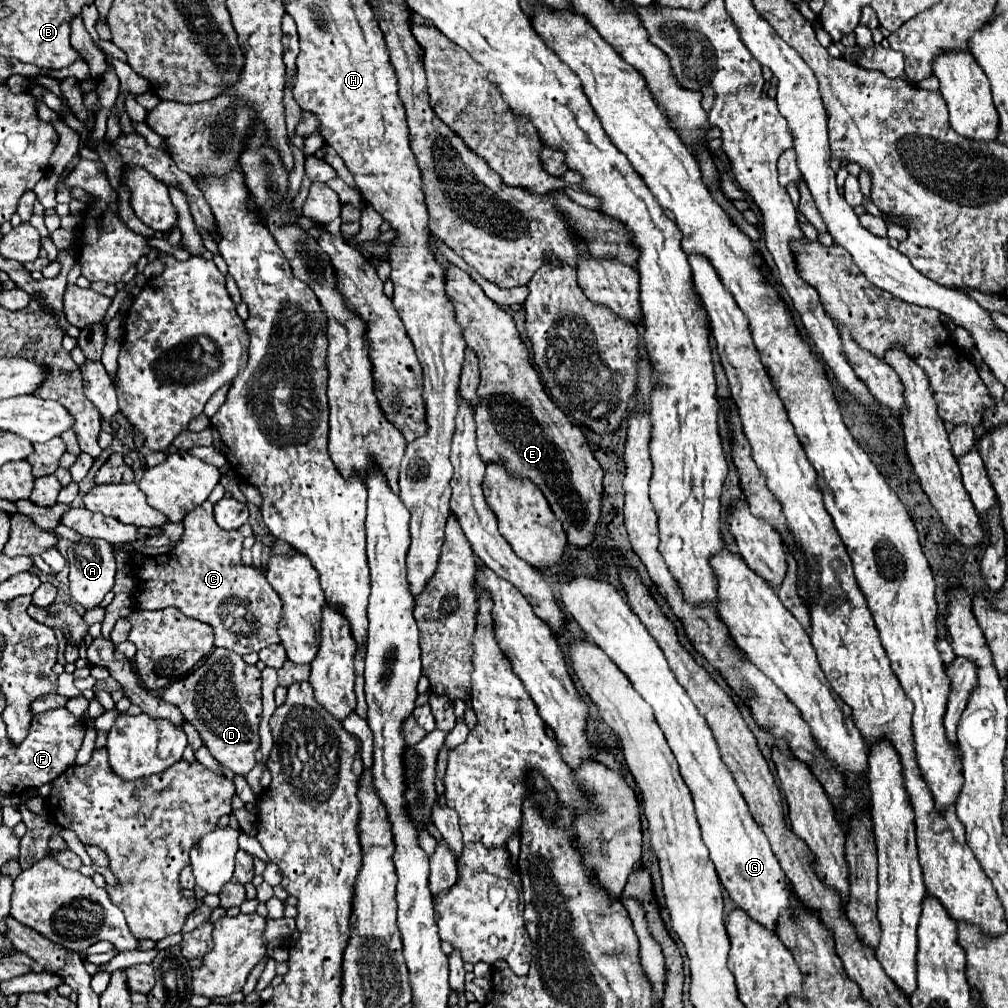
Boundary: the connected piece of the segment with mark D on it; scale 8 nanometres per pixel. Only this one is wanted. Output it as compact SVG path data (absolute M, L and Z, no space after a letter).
M213 649L209 659L197 667L191 675L175 681L163 691L163 699L177 705L183 717L199 731L209 753L223 763L227 769L239 775L247 775L255 767L255 751L259 749L259 719L261 719L261 671L253 665L249 667L241 655L229 649Z

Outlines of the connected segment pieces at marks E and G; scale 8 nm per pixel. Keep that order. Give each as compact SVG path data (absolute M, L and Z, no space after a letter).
M455 265L447 269L445 289L449 293L449 299L455 305L457 321L463 327L463 337L467 341L467 347L475 349L475 355L479 357L481 385L479 385L477 395L481 401L479 401L479 407L475 411L475 421L477 421L477 447L479 447L481 459L485 463L499 463L511 475L533 481L543 491L555 517L563 523L563 529L567 533L567 541L579 549L589 547L593 537L595 537L595 527L597 527L597 521L601 515L603 469L597 463L597 459L593 457L581 425L571 423L569 417L545 393L543 383L539 379L539 373L529 359L529 351L519 337L519 331L515 327L513 317L507 311L503 311L497 303L493 303L483 293L483 289L465 271L461 271Z
M589 577L571 579L569 583L563 583L561 599L565 611L573 615L585 635L597 647L601 647L611 661L615 661L615 665L627 675L635 691L653 707L657 725L661 727L679 763L681 777L685 779L693 795L703 843L711 851L711 861L729 897L753 921L769 927L769 931L775 931L779 915L783 911L791 911L793 907L791 883L787 881L777 857L773 855L765 833L755 825L739 787L735 785L727 765L719 755L715 737L705 717L699 715L687 691L675 679L661 647L627 605L621 591L617 591L609 583Z

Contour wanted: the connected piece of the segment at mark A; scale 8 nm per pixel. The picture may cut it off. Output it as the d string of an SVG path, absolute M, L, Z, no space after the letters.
M79 539L77 543L69 545L67 549L67 561L69 561L69 589L73 595L73 603L81 605L83 609L93 609L97 607L103 597L111 591L113 581L115 581L115 555L113 555L113 545L101 539Z

